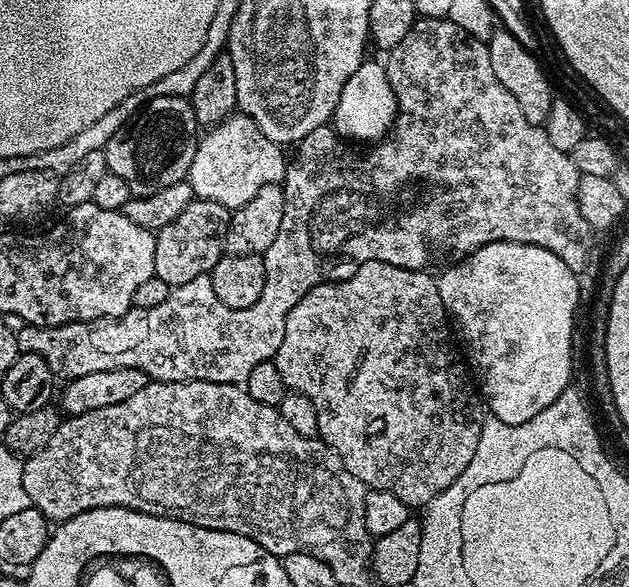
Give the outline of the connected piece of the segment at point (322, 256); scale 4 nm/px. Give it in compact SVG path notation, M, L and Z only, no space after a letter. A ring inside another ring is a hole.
M445 17L443 19L417 18L416 23L398 41L393 51L387 52L386 66L390 77L390 87L394 89L396 98L396 121L392 124L390 134L383 141L377 142L365 155L359 155L347 147L345 140L337 135L331 126L325 125L314 129L314 133L306 133L306 137L295 144L296 156L291 156L287 164L283 189L284 189L284 216L282 225L278 228L278 237L274 237L274 245L266 253L266 285L262 289L262 297L250 305L250 309L230 309L218 301L214 293L214 285L208 275L194 277L194 281L186 281L186 285L178 285L169 290L166 301L162 305L153 307L132 307L125 315L116 319L95 319L89 323L67 323L57 327L29 327L21 326L16 331L16 344L21 353L38 353L50 365L53 376L67 381L86 377L86 373L102 373L105 369L138 369L148 375L149 380L158 383L181 383L182 381L214 381L215 383L247 384L250 372L269 361L275 360L278 353L278 345L282 345L282 333L286 333L286 317L290 317L290 309L310 293L310 289L317 287L319 283L341 283L343 279L349 279L354 273L360 271L366 261L386 261L390 265L398 265L402 269L419 271L427 268L428 246L431 243L441 243L444 247L457 247L460 253L471 253L487 243L525 243L526 245L538 245L542 249L550 249L570 270L580 273L588 263L592 255L592 238L594 232L590 225L586 225L586 217L582 217L582 209L578 209L578 185L580 184L580 171L574 165L571 154L562 149L554 149L550 145L550 137L544 135L543 126L526 121L522 108L514 96L508 92L506 85L498 81L494 74L494 68L490 66L490 53L488 44L483 39L474 39L467 35L459 25Z

